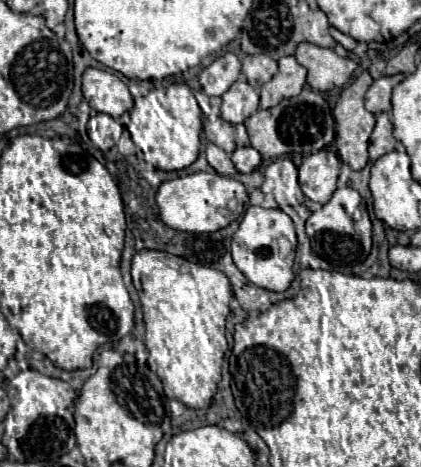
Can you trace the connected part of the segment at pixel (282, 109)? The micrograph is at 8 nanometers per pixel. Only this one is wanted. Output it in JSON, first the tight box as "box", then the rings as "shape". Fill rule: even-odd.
{"box":[244,89,334,159],"shape":[[[302,89],[300,95],[286,99],[272,109],[258,109],[252,117],[244,121],[244,125],[248,129],[252,147],[264,159],[276,159],[280,155],[290,153],[310,155],[330,145],[334,139],[334,119],[330,115],[330,107],[324,101],[324,97],[320,93],[314,93],[312,89]]]}

